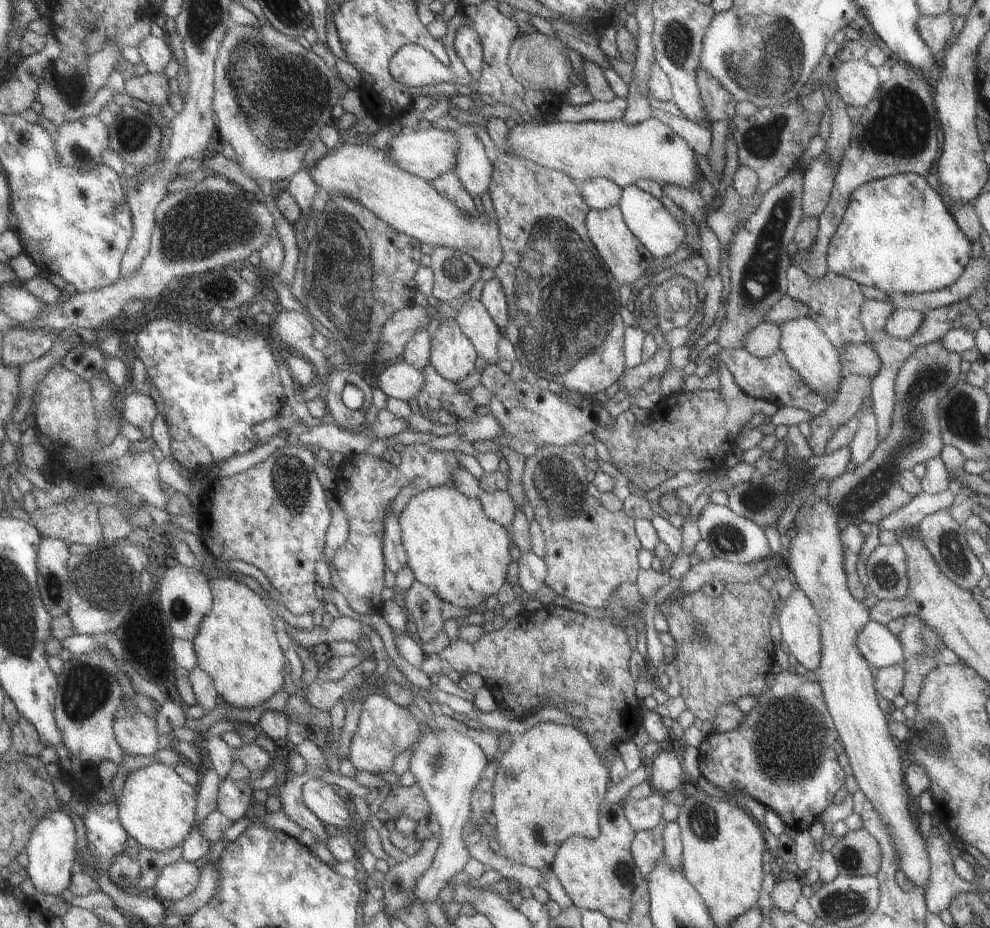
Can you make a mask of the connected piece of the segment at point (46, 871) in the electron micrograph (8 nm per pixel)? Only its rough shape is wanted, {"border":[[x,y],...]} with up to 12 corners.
{"border":[[65,810],[31,836],[29,876],[39,896],[70,891],[78,830]]}

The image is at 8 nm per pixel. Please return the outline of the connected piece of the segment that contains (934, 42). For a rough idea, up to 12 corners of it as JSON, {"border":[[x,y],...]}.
{"border":[[953,14],[923,15],[917,31],[933,54],[954,38]]}

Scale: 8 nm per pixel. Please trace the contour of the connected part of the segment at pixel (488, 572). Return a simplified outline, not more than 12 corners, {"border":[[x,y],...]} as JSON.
{"border":[[456,486],[401,515],[416,580],[468,609],[508,580],[510,538]]}

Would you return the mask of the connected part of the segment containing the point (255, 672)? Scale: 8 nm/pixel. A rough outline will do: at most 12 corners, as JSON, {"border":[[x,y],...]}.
{"border":[[214,579],[194,641],[230,705],[260,706],[288,661],[263,595]]}

